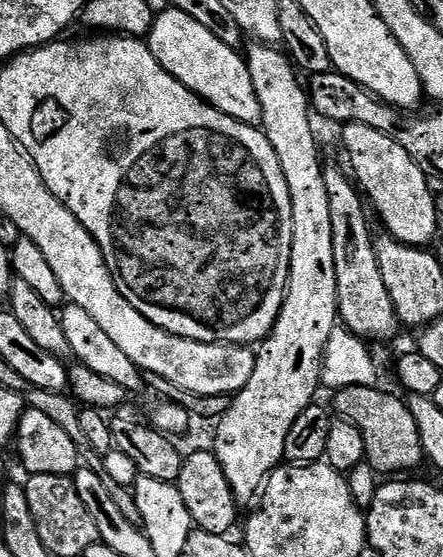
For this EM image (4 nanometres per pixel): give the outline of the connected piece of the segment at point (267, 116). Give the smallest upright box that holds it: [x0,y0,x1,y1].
[212,42,340,506]

